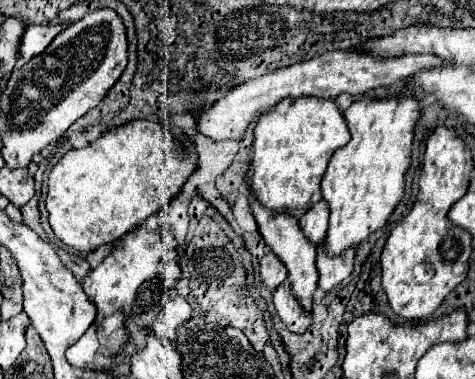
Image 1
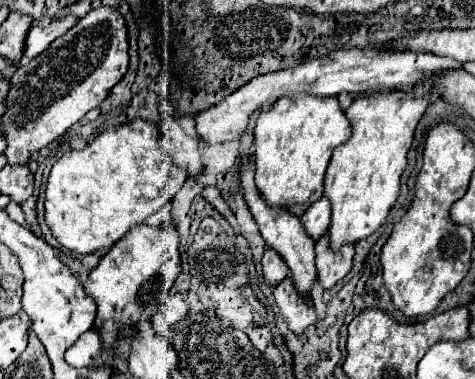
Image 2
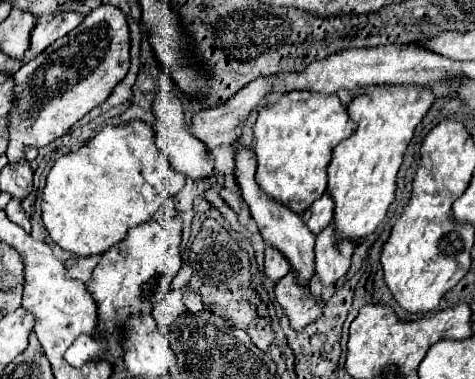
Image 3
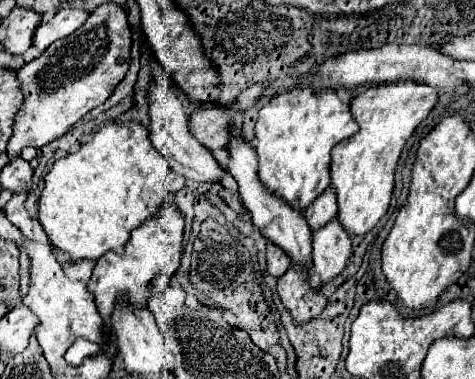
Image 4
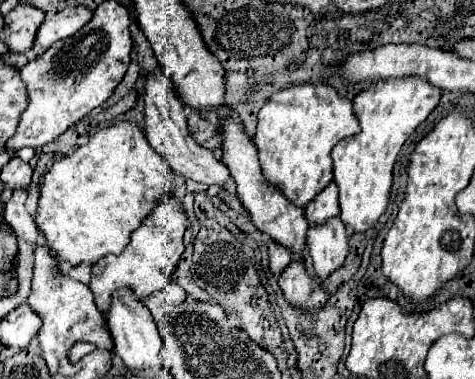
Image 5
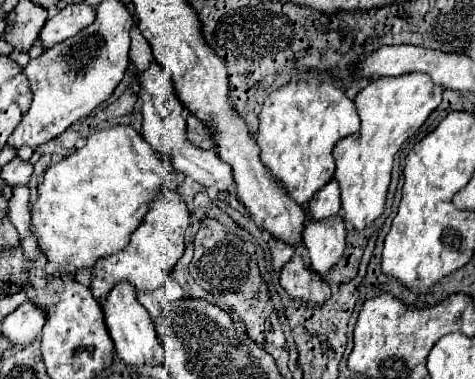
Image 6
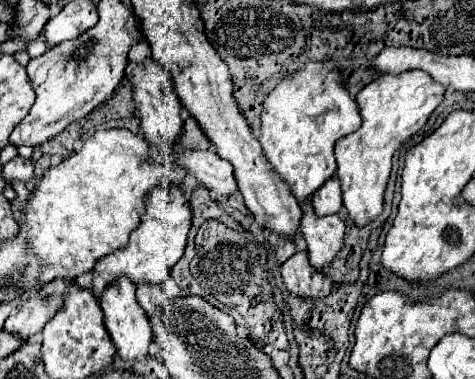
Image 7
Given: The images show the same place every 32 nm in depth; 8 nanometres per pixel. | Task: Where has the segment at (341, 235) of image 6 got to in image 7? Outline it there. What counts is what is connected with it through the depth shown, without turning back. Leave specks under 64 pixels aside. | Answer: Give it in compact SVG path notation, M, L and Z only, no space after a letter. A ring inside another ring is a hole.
M302 202L300 204L304 218L302 218L302 226L300 232L308 244L308 256L310 256L310 264L324 272L326 266L330 266L336 256L340 254L342 246L344 246L344 230L346 224L338 214L332 216L324 216L318 218L312 212L312 204Z

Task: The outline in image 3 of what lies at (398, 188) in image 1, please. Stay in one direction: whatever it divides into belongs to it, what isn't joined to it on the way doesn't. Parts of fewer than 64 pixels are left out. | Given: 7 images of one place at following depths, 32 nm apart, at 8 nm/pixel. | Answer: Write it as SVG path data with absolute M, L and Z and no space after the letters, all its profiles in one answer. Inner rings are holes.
M426 86L374 88L350 102L348 116L356 122L356 130L348 140L334 148L326 188L326 194L334 200L332 224L338 240L348 238L354 242L372 234L382 224L396 198L398 172L414 136L414 128L420 124L432 102L434 92Z

